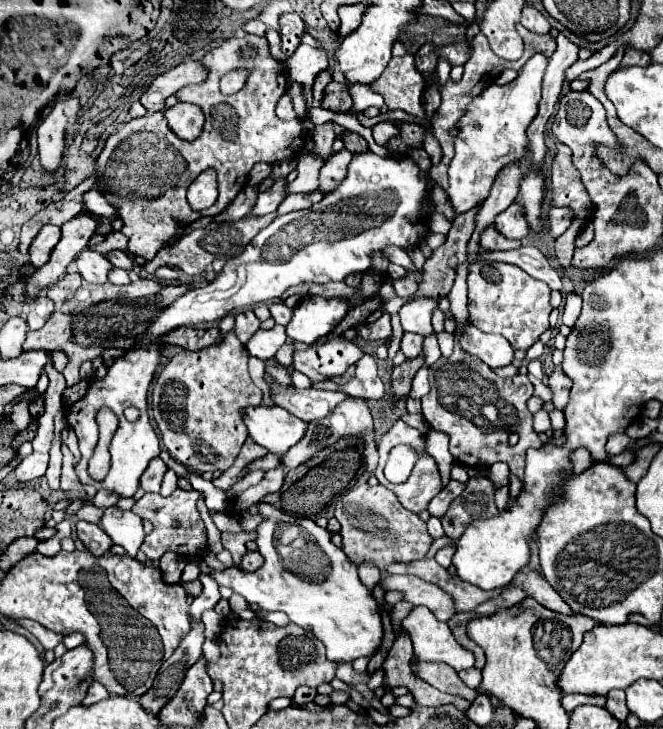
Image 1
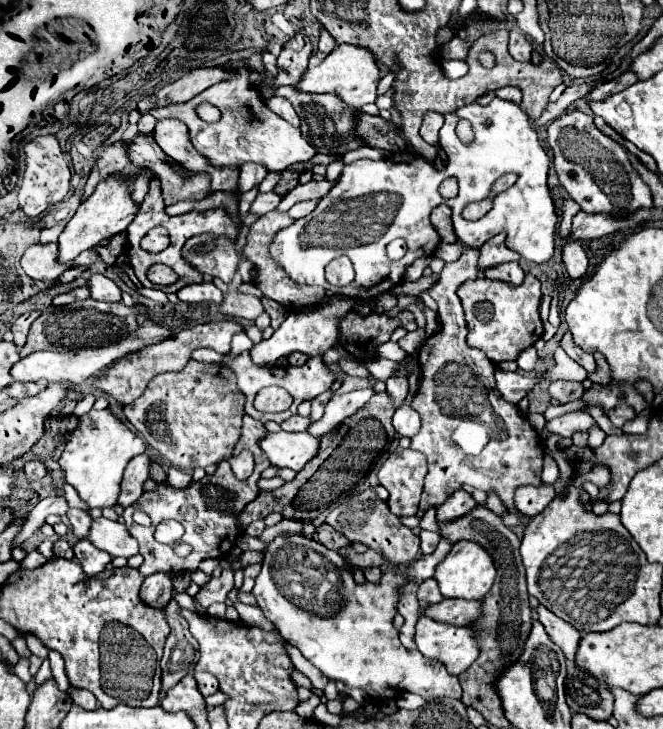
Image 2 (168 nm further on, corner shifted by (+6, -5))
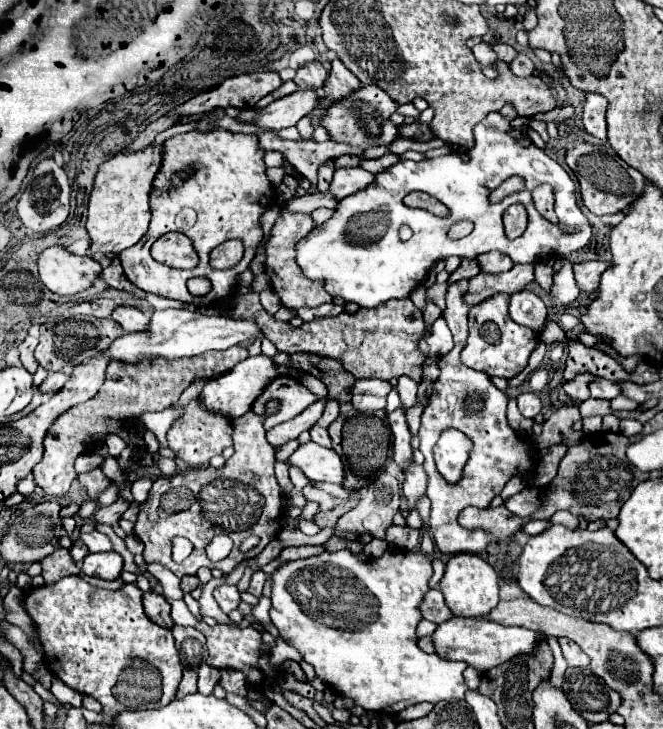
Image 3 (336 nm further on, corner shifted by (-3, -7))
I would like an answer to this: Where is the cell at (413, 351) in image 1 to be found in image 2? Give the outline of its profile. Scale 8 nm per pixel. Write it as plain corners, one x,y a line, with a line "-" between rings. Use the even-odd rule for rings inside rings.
400,369
392,379
386,381
386,391
388,391
388,395
392,397
394,409
398,409
398,407
404,403
406,395
408,395
408,379
404,377
402,369

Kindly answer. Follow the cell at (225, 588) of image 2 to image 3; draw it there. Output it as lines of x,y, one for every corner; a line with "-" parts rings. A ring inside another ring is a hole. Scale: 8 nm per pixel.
221,585
221,587
217,587
213,591
213,597
219,603
223,613
231,613
233,609
237,609
237,605
241,601
239,599
239,589
235,585

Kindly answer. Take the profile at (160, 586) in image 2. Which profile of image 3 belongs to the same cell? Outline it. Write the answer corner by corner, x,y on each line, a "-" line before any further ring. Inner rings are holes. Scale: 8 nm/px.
157,591
145,593
143,595
143,607
145,607
145,613
151,621
155,621
161,627
169,627
169,629
173,627
173,619
169,615
171,605
167,603
163,593
157,593

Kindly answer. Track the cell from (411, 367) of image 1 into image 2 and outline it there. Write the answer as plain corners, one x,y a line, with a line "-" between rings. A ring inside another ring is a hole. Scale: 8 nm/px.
376,393
348,423
356,423
362,419
378,419
388,433
388,444
396,437
396,431
392,425
392,416
395,412
394,406
390,405
390,395
388,393

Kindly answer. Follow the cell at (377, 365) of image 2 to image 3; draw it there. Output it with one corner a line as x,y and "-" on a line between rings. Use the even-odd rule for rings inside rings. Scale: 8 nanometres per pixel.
401,375
401,377
397,379
397,389
399,389
399,395
401,395
401,403
409,409
409,407
415,403
417,389
419,389
419,381
415,381
415,379
409,377
409,375

